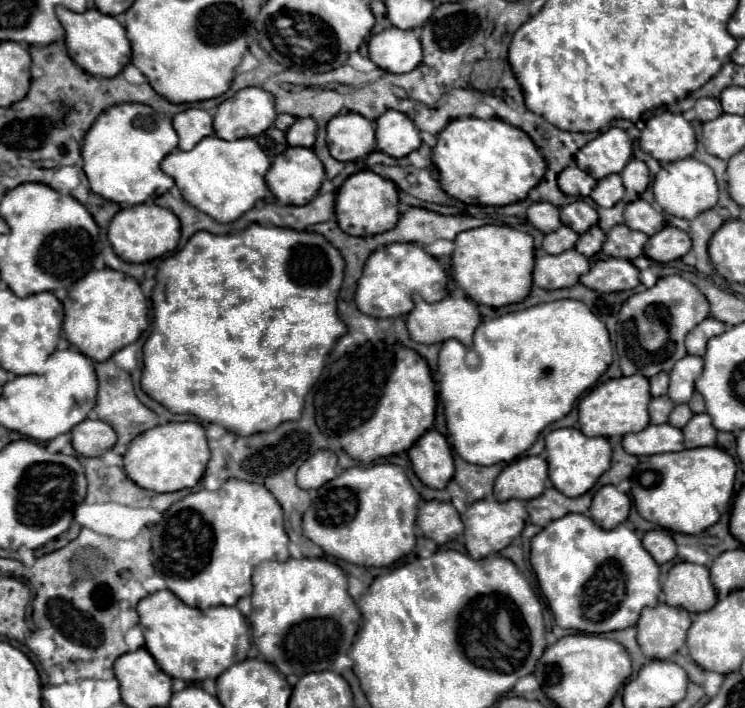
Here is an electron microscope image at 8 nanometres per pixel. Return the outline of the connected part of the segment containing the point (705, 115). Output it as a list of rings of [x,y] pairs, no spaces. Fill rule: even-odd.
[[[702,98],[702,100],[698,100],[694,110],[696,110],[696,118],[700,122],[714,120],[714,118],[718,118],[722,114],[722,106],[720,106],[718,98]]]

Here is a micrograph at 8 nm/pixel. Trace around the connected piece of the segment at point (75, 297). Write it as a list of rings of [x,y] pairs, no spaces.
[[[102,268],[80,278],[64,300],[64,338],[94,362],[108,360],[116,350],[136,342],[148,326],[148,302],[140,284],[124,272]]]

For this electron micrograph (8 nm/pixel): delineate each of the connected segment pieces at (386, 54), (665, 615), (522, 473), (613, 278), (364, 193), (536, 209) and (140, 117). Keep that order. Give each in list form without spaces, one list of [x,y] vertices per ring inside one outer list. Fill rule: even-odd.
[[[382,30],[370,38],[368,50],[370,60],[392,74],[410,72],[422,62],[422,46],[412,30]]]
[[[668,604],[644,608],[636,624],[642,654],[654,660],[668,660],[684,646],[690,624],[692,618],[684,608]]]
[[[522,456],[506,466],[494,484],[496,500],[532,500],[548,482],[548,464],[542,456]]]
[[[598,260],[586,276],[580,280],[584,286],[596,290],[596,292],[620,292],[620,290],[632,290],[640,284],[638,280],[638,268],[630,260]]]
[[[360,170],[352,174],[336,194],[336,220],[346,234],[352,236],[382,234],[394,228],[398,218],[400,218],[400,206],[398,206],[396,184],[392,180],[374,174],[372,170]]]
[[[534,202],[528,208],[528,222],[536,226],[540,232],[554,232],[562,226],[560,222],[560,212],[554,204],[550,202]]]
[[[116,104],[108,110],[104,110],[96,122],[90,126],[90,130],[84,136],[82,144],[82,158],[84,158],[84,172],[88,176],[92,192],[100,194],[102,198],[116,202],[116,204],[142,204],[156,196],[162,196],[162,192],[168,192],[174,186],[174,180],[166,176],[160,170],[160,162],[166,154],[176,150],[178,136],[172,130],[172,120],[156,110],[152,110],[146,104]]]

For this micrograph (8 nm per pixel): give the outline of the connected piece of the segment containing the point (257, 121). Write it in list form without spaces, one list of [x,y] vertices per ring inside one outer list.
[[[242,88],[218,104],[214,134],[222,140],[254,138],[274,124],[274,96],[262,88]]]

